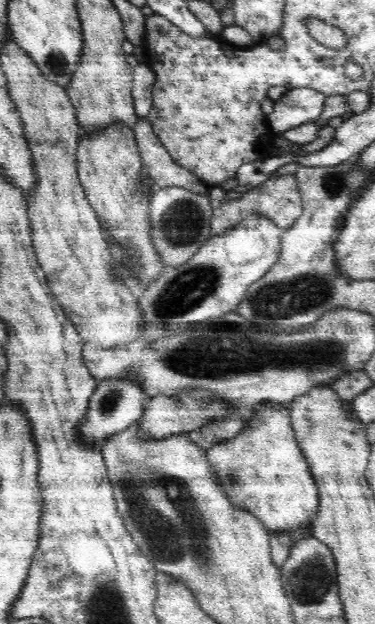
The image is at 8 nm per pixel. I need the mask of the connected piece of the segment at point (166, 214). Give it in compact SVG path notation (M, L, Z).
M179 187L154 191L149 206L151 239L163 263L168 266L186 264L210 240L212 215L208 194L194 194Z

